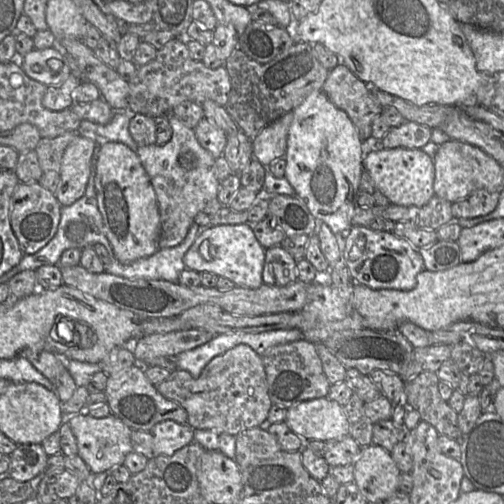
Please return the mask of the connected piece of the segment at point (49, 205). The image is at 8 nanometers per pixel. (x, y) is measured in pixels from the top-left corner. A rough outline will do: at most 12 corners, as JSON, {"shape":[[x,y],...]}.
{"shape":[[19,182],[10,223],[24,254],[55,235],[61,205],[39,182]]}

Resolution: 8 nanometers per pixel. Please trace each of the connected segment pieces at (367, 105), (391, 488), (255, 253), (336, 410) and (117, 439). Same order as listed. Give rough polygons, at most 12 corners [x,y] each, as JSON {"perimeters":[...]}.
{"perimeters":[[[342,64],[322,87],[348,115],[362,142],[384,110],[370,89]],[[379,445],[362,448],[354,483],[368,503],[398,490],[401,471]],[[249,224],[206,227],[183,260],[190,270],[263,284],[266,249]],[[327,397],[287,409],[285,423],[305,441],[339,440],[351,425]],[[113,414],[66,421],[92,474],[133,451],[132,429]]]}

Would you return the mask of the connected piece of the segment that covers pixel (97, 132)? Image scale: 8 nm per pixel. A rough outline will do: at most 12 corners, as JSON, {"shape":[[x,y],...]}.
{"shape":[[114,111],[107,124],[81,120],[78,133],[96,144],[120,142],[134,152],[129,112]]}

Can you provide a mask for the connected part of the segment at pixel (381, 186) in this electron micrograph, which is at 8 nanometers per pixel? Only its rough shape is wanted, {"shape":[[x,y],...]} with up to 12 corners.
{"shape":[[422,149],[370,152],[363,171],[391,204],[422,207],[435,195]]}

